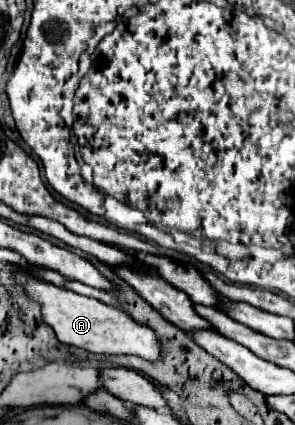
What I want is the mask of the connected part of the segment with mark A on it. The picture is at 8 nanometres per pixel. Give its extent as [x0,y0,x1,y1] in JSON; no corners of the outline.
[17,276,161,362]

